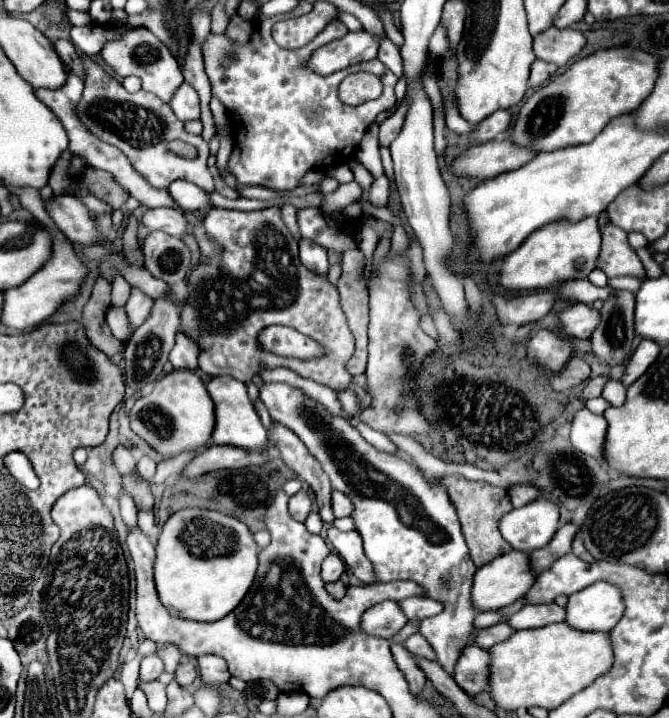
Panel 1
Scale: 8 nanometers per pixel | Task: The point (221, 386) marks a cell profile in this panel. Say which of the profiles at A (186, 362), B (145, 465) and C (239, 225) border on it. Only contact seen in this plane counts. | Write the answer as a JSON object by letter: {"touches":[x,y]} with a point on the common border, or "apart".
{"A":"apart","B":"apart","C":{"touches":[228,375]}}

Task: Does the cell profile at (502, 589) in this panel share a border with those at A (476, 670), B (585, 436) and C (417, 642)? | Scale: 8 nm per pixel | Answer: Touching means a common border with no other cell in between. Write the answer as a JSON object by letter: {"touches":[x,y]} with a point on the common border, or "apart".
{"A":"apart","B":"apart","C":"apart"}

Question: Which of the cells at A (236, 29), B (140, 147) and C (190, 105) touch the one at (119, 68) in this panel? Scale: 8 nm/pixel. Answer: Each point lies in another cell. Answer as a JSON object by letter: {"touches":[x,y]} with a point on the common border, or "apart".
{"A":"apart","B":{"touches":[154,94]},"C":{"touches":[174,90]}}

